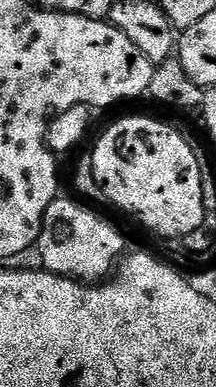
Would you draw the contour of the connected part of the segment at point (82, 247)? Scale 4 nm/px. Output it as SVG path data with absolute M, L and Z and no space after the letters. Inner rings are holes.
M57 199L44 212L40 238L35 244L35 248L40 249L39 264L47 272L68 277L71 281L100 283L117 268L118 262L125 256L124 237L110 222L91 213L87 204L76 201Z

